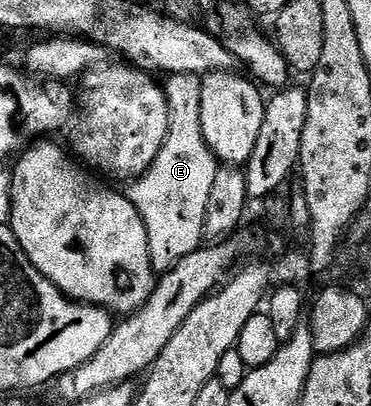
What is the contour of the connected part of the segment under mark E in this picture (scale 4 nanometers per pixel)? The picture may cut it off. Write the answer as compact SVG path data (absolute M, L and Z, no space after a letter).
M175 73L163 83L169 102L170 125L154 163L128 184L129 200L147 225L147 241L157 273L170 271L183 257L195 253L205 239L205 218L215 185L219 160L203 137L201 76Z

